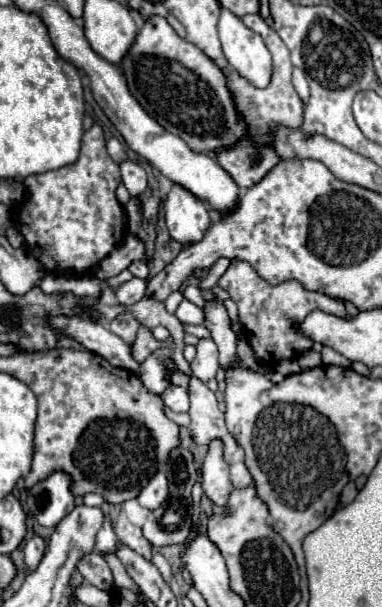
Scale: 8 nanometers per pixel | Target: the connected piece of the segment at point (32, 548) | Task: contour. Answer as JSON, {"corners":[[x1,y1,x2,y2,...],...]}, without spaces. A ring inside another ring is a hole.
{"corners":[[33,536,25,544,23,552,25,552,25,564,29,566,29,570,35,570,39,566,39,562,43,558,43,546,45,546,45,540,41,536]]}

